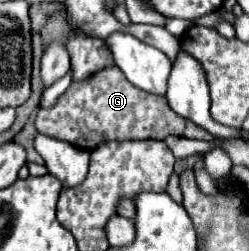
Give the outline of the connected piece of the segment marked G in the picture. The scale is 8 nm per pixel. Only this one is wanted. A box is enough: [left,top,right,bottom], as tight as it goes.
[35,66,215,150]

